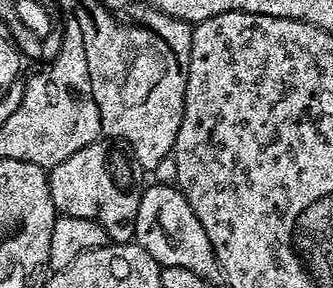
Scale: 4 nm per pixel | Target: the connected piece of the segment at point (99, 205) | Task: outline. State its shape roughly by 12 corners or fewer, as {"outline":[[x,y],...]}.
{"outline":[[92,141],[48,170],[60,216],[129,243],[143,184],[132,152]]}

